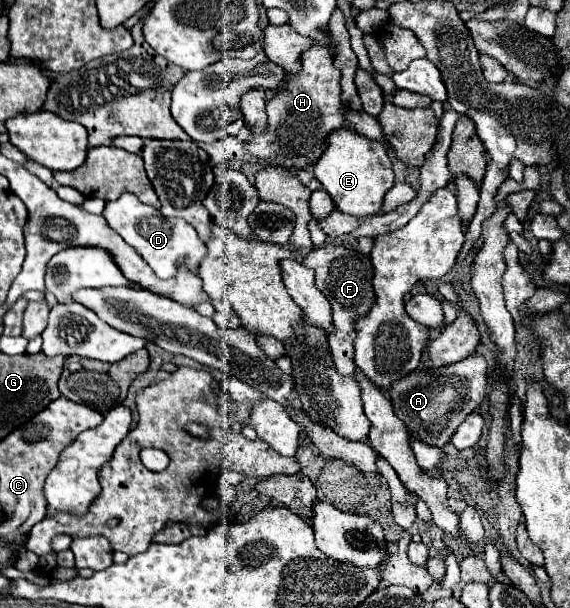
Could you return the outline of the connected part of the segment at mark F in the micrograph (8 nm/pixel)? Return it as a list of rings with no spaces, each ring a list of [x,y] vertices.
[[[322,246],[314,248],[302,264],[316,272],[316,288],[332,304],[336,328],[334,334],[328,336],[332,362],[340,374],[354,376],[354,318],[358,318],[358,314],[366,314],[366,310],[370,310],[370,302],[374,302],[374,292],[370,286],[370,274],[374,274],[374,270],[370,270],[370,258],[350,250],[348,246]]]

